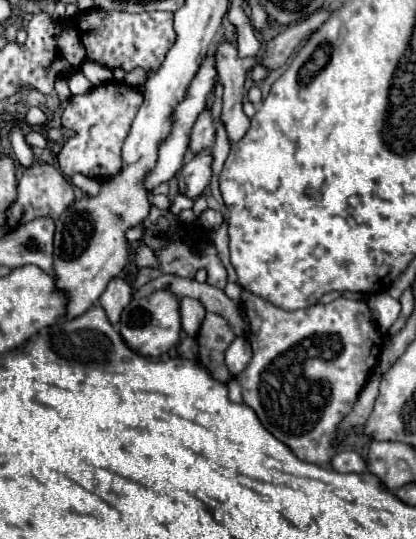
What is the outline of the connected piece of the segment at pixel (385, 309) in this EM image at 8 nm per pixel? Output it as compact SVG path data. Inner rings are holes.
M376 293L376 295L370 295L366 299L370 311L372 311L372 317L376 321L376 325L380 327L380 331L388 331L390 325L398 319L400 315L400 301L390 297L388 293Z

